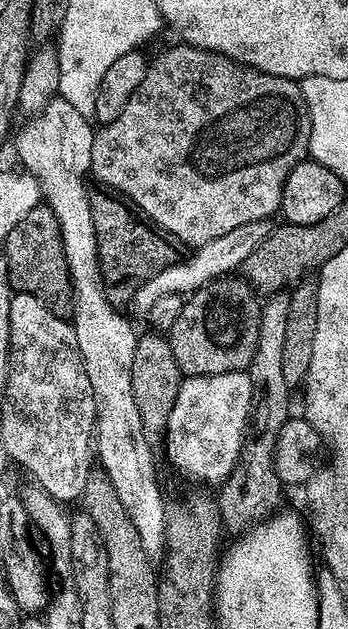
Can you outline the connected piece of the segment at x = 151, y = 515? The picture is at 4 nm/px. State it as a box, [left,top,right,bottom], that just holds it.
[17,96,167,551]

